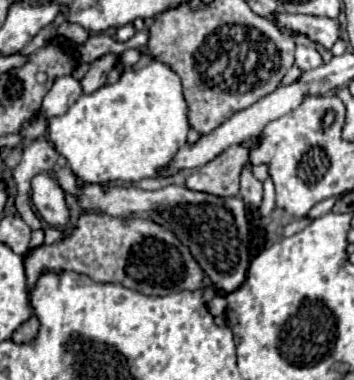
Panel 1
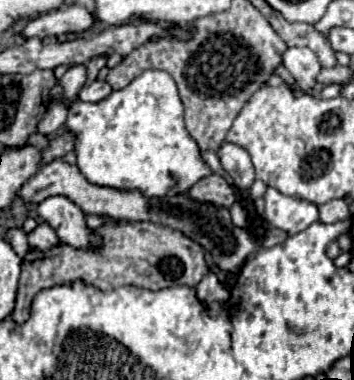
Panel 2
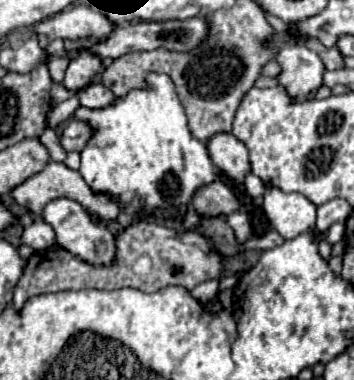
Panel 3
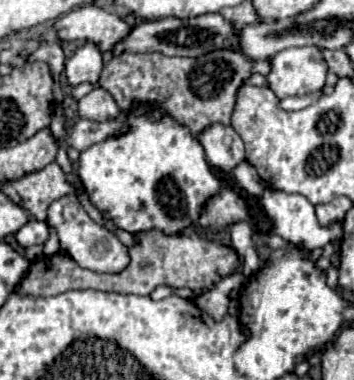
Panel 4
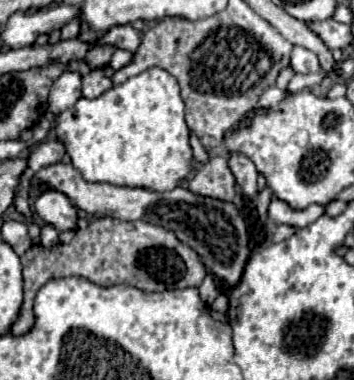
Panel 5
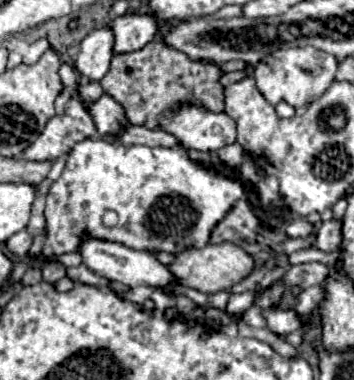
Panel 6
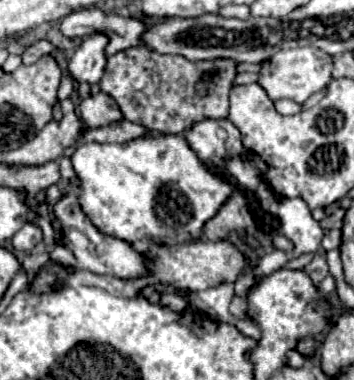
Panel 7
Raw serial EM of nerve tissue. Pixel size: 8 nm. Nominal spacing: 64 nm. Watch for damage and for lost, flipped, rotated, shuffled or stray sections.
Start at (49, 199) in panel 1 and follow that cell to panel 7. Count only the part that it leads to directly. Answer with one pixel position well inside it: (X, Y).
(96, 253)

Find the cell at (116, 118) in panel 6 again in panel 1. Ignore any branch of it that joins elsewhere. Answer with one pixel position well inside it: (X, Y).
(98, 74)

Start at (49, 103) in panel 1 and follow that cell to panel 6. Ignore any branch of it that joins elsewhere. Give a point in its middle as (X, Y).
(94, 62)

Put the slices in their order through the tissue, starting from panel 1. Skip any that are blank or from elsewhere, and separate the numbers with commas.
1, 5, 2, 3, 4, 7, 6

